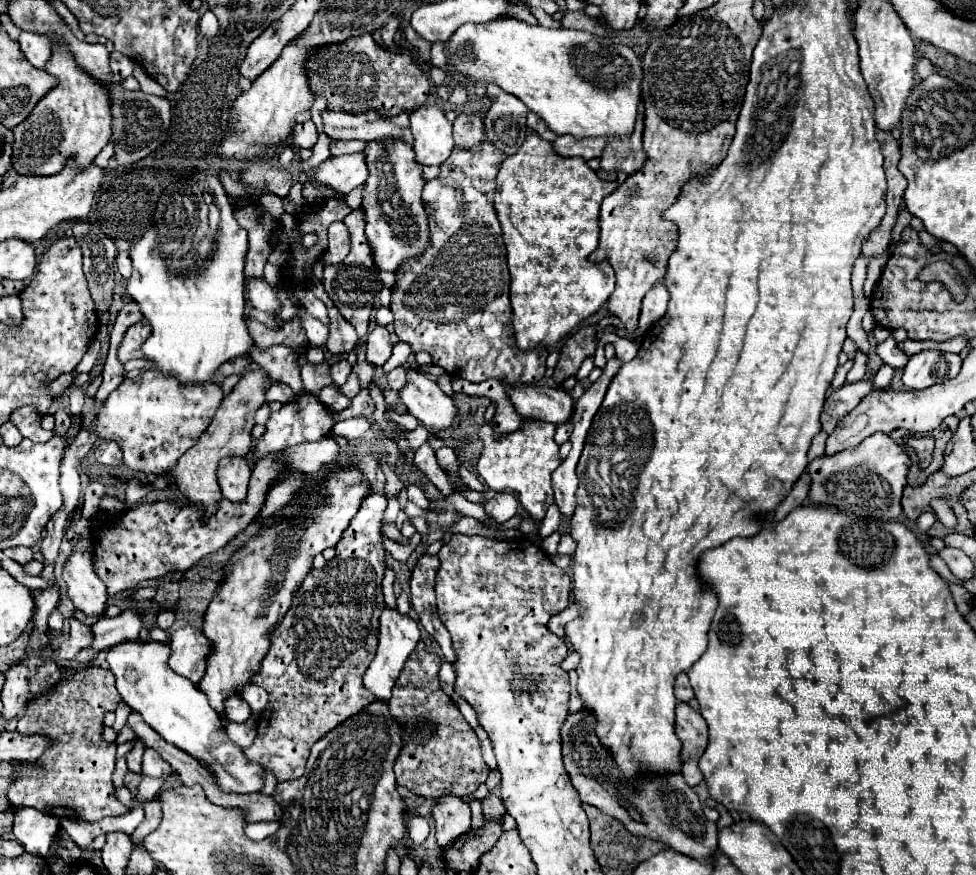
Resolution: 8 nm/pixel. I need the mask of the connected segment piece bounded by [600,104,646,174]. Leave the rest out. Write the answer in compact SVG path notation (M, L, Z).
M640 104L632 138L628 138L628 142L608 142L600 158L600 166L604 170L616 170L626 174L640 170L646 162L642 150L642 128L644 128L644 106Z

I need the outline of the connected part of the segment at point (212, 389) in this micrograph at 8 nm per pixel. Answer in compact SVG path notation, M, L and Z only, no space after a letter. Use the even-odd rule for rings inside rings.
M146 370L140 382L126 378L108 396L98 416L92 410L84 414L80 428L96 432L104 440L118 442L124 454L124 466L130 470L166 474L212 422L222 398L222 390L216 384L180 386L176 378L164 378L158 370Z

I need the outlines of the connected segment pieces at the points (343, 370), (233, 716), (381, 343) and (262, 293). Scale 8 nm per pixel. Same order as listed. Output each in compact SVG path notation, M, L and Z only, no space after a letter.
M340 360L340 362L332 364L330 372L332 372L332 380L334 380L334 384L342 386L342 384L348 380L348 374L352 372L352 366L350 366L348 360Z
M228 698L224 700L224 718L228 722L246 722L250 718L250 708L242 698Z
M376 326L366 340L366 358L376 366L384 366L390 356L392 356L392 342L388 330L384 326Z
M254 278L254 280L248 282L248 294L250 294L250 300L252 300L256 310L262 310L262 312L268 312L268 314L276 314L280 310L280 306L282 306L278 294L262 278Z

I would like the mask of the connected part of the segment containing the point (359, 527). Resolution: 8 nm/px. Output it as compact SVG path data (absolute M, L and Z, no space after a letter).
M370 494L362 502L358 514L344 530L344 534L358 534L358 544L354 542L358 558L340 560L336 556L332 562L326 564L326 570L330 574L310 572L304 578L300 590L296 592L296 600L292 600L292 608L284 614L282 622L272 632L272 644L268 654L262 658L258 672L252 676L252 682L262 686L268 692L270 700L258 718L258 734L244 752L248 760L260 762L268 772L272 772L278 782L300 778L304 774L312 744L376 700L372 692L364 688L362 676L376 654L378 618L380 610L384 610L382 578L386 570L386 550L382 544L380 526L386 504L386 494Z

